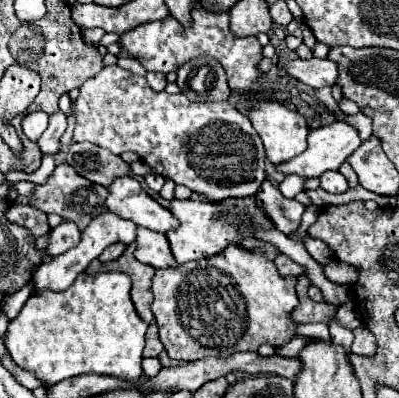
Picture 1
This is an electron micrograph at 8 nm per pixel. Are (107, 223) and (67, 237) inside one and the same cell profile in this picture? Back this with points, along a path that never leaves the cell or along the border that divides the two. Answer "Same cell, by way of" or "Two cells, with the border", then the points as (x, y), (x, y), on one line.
Two cells, with the border (53, 257), (61, 256), (61, 253), (66, 253), (69, 249), (75, 247), (75, 245), (79, 243), (81, 238), (80, 230)

